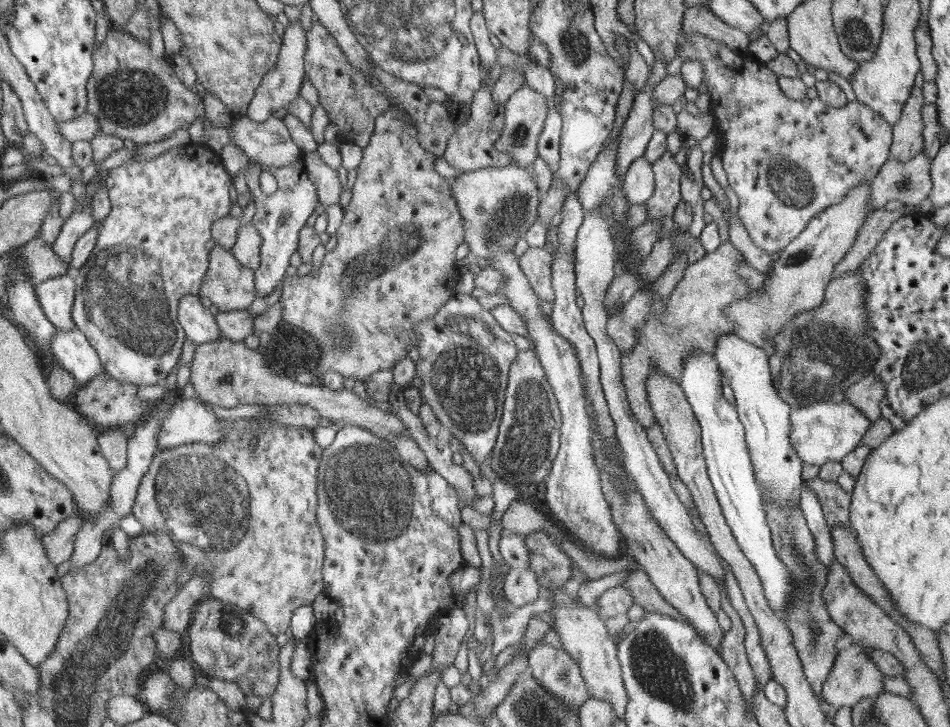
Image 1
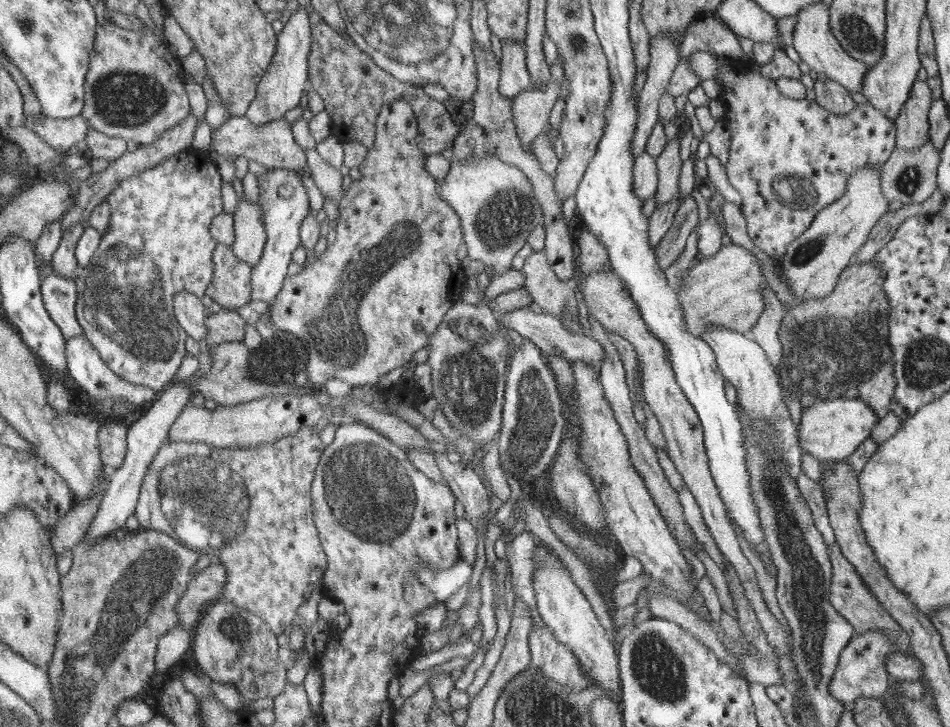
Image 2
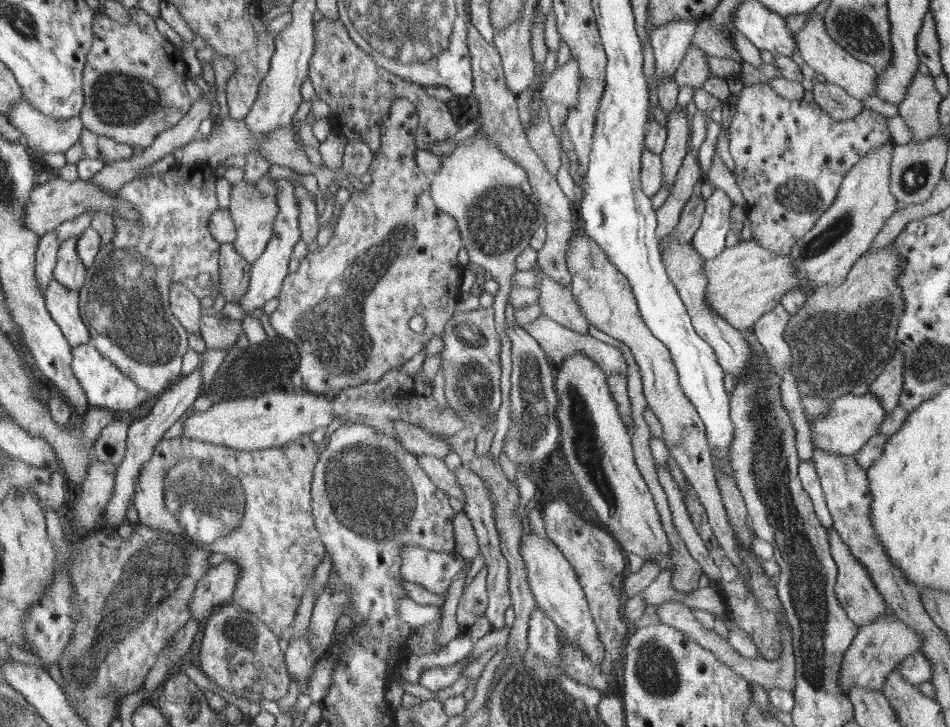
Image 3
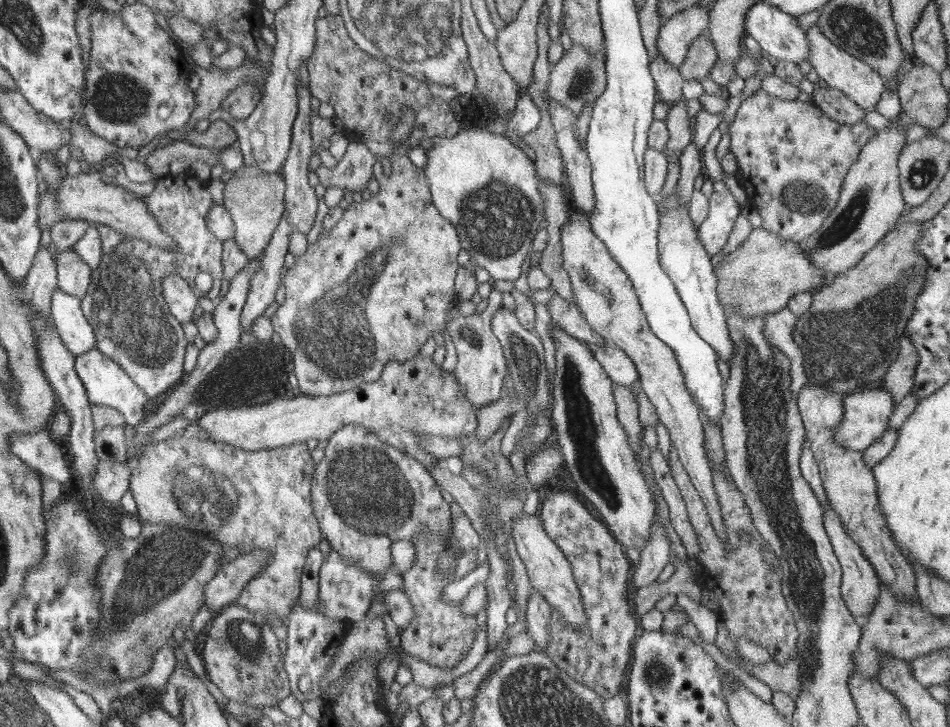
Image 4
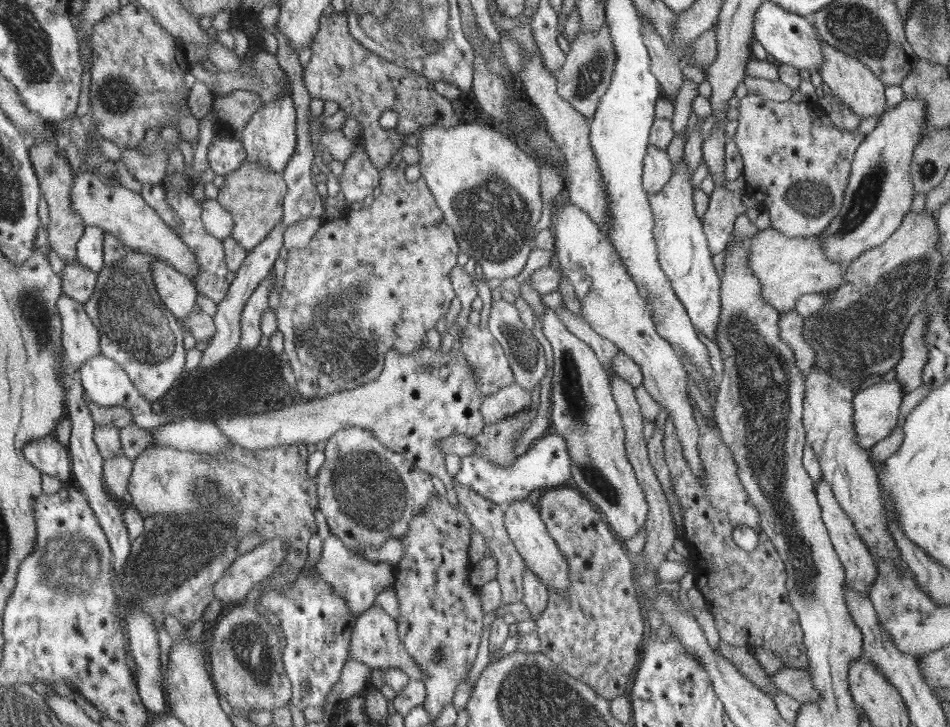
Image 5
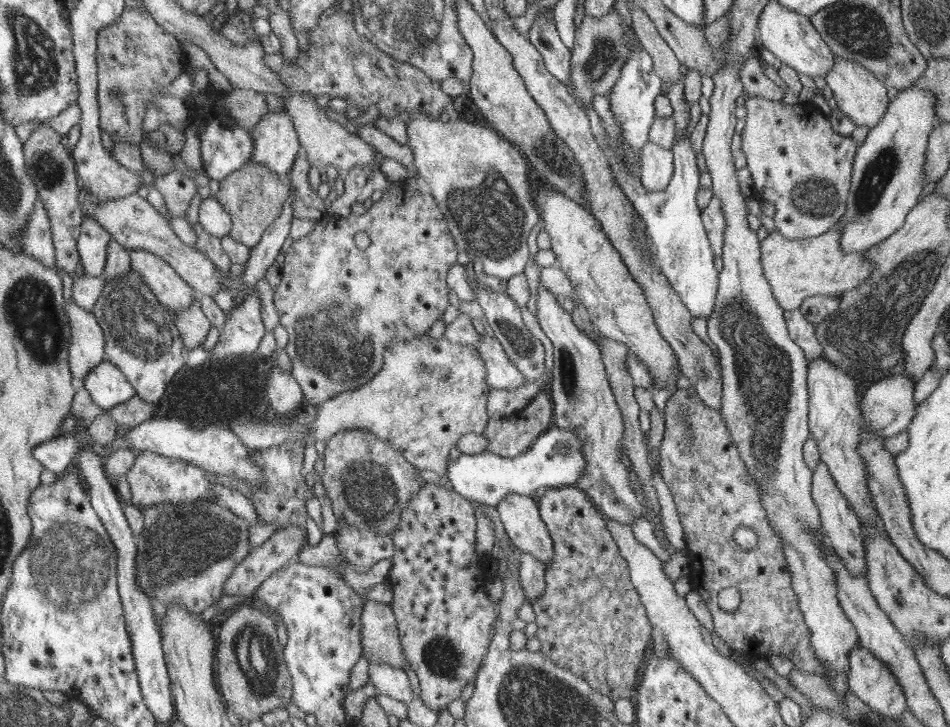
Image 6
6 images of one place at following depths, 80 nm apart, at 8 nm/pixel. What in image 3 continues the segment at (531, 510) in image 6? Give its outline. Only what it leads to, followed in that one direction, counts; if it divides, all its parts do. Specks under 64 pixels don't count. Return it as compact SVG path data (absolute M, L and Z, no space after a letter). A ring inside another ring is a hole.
M533 530L530 531L529 536L521 537L519 553L525 561L527 581L535 601L555 622L563 637L572 641L575 647L590 654L593 664L601 667L603 665L604 647L599 640L600 630L596 628L591 610L588 610L588 601L587 598L584 598L585 592L582 592L580 584L578 584L579 580L576 580L575 570L572 570L570 562L562 556L562 550L558 550L558 546L553 541L539 537Z

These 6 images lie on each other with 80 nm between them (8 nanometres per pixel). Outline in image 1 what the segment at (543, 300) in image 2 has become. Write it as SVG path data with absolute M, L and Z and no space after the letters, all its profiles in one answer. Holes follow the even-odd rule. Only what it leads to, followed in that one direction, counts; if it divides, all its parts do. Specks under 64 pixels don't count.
M530 246L519 258L519 267L523 269L532 289L540 300L554 304L554 290L552 290L553 255L545 248Z

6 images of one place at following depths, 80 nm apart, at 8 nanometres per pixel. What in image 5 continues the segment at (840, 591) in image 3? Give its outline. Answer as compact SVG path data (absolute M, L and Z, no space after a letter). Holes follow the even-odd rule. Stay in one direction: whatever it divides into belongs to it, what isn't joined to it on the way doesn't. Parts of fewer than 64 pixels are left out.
M820 477L815 484L815 493L818 504L821 508L821 517L829 534L829 539L837 552L840 563L845 570L845 584L849 589L854 589L859 593L869 594L869 589L873 580L876 580L877 569L872 556L869 554L869 548L858 534L856 527L850 517L844 512L840 503L836 500L830 483Z

